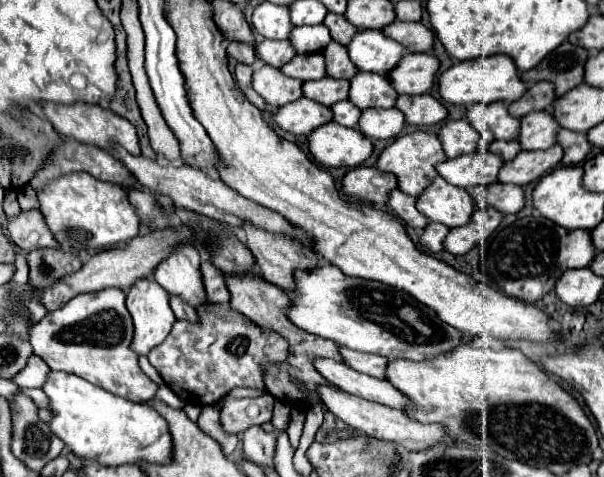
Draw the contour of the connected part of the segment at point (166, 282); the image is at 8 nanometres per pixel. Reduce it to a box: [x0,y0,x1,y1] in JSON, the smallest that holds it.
[154,245,210,309]

